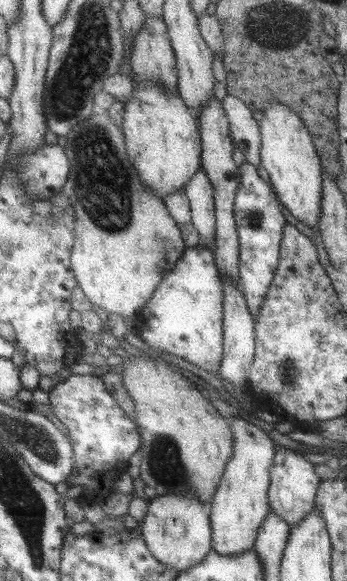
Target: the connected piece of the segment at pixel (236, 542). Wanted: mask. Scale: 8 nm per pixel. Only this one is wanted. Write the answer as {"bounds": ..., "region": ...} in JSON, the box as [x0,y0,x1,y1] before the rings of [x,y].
{"bounds":[207,414,276,556],"region":[[[240,414],[228,421],[233,437],[233,450],[207,509],[211,549],[218,556],[238,555],[245,550],[253,549],[258,527],[269,511],[269,469],[276,445],[259,427],[251,424],[246,415]]]}

